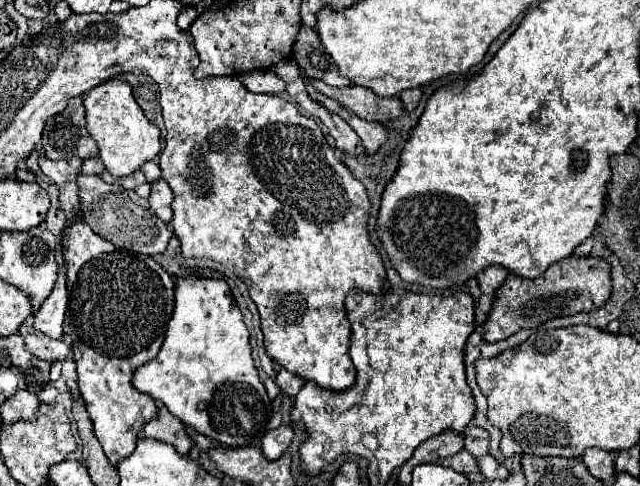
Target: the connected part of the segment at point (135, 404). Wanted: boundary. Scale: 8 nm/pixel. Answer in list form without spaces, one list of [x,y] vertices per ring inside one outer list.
[[[81,215],[67,223],[61,233],[61,245],[67,263],[69,291],[67,321],[63,331],[73,339],[73,359],[77,363],[79,375],[77,383],[87,413],[93,421],[95,437],[99,439],[107,459],[111,463],[117,463],[117,459],[125,459],[125,455],[133,453],[139,431],[145,427],[145,423],[149,423],[149,419],[153,419],[153,415],[157,415],[155,401],[149,395],[139,393],[131,385],[131,377],[137,367],[141,367],[149,359],[155,359],[163,345],[165,327],[173,313],[173,279],[153,257],[119,249],[113,243],[101,239]]]

